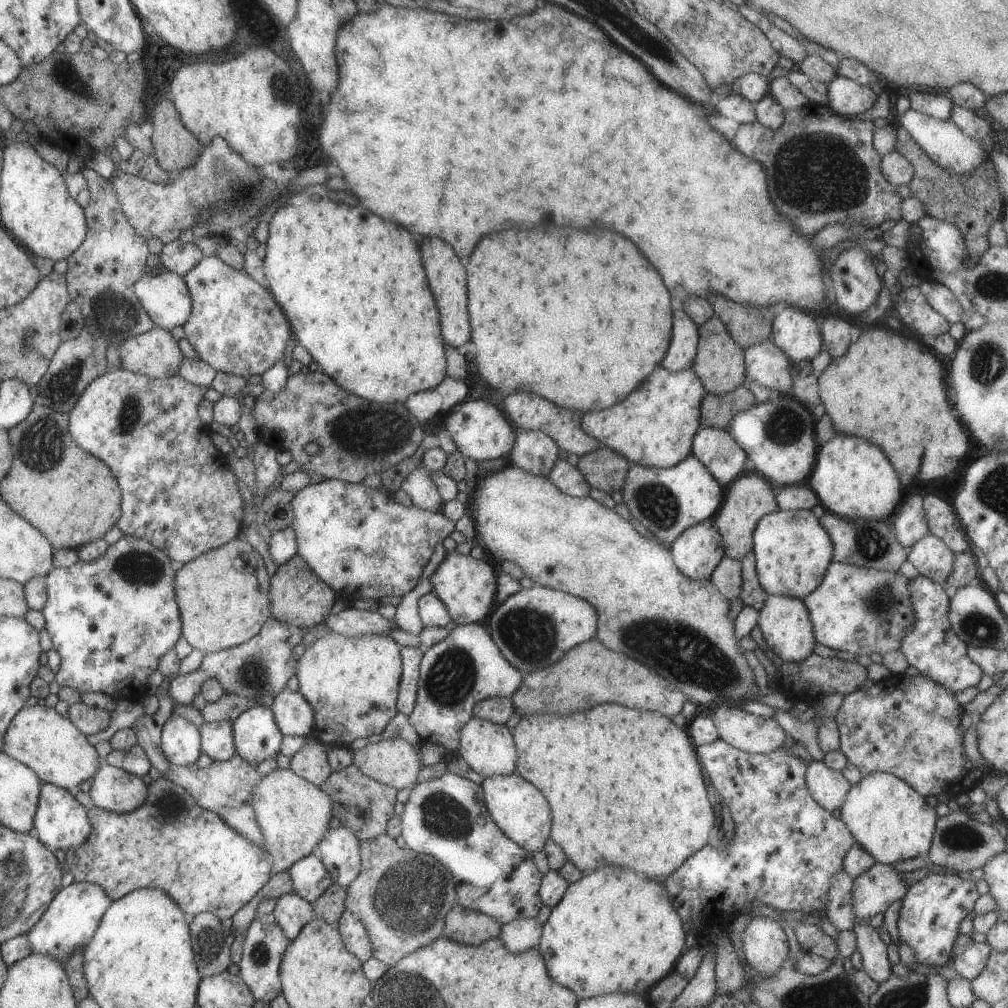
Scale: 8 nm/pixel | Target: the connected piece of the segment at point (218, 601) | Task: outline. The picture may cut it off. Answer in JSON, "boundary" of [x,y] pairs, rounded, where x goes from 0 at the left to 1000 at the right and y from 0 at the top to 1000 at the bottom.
{"boundary":[[[230,535],[218,544],[200,549],[175,568],[174,588],[181,617],[181,632],[200,648],[214,648],[246,637],[269,613],[269,572],[262,555],[248,539]]]}

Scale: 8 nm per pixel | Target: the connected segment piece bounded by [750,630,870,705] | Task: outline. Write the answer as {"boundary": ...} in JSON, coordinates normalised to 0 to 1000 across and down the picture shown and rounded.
{"boundary":[[[747,625],[744,630],[751,637],[751,641],[754,642],[766,656],[766,659],[770,661],[773,686],[775,686],[782,694],[785,694],[787,699],[794,696],[806,699],[808,695],[812,695],[813,692],[825,688],[833,688],[837,690],[842,689],[855,683],[855,679],[859,677],[859,673],[863,670],[863,666],[850,655],[837,656],[832,653],[817,653],[808,647],[802,651],[801,654],[793,658],[779,658],[761,641],[761,637],[754,625]]]}

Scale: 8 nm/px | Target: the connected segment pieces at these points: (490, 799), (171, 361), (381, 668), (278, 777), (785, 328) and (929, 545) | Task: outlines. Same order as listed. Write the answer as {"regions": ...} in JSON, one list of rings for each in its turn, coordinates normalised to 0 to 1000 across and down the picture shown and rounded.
{"regions":[[[[514,766],[502,770],[482,771],[479,780],[480,796],[494,821],[511,836],[527,846],[538,844],[547,829],[547,802],[535,782],[520,774]]],[[[157,323],[131,333],[119,343],[118,351],[119,365],[157,376],[177,372],[183,357],[177,338],[168,327]]],[[[334,628],[316,632],[313,637],[305,641],[296,655],[294,671],[298,676],[297,687],[312,704],[313,719],[317,726],[315,734],[318,737],[346,740],[355,732],[381,726],[385,716],[396,706],[394,692],[400,664],[398,642],[389,632],[379,629],[343,632]]],[[[275,761],[254,776],[250,784],[250,802],[262,829],[262,837],[272,853],[270,865],[287,863],[295,853],[313,846],[315,835],[327,821],[325,815],[330,810],[330,800],[327,788],[287,763]]],[[[790,305],[770,307],[764,336],[788,360],[806,359],[817,344],[808,315]]],[[[921,530],[910,536],[901,546],[900,556],[913,569],[936,580],[944,567],[948,556],[946,549],[933,534]]]]}

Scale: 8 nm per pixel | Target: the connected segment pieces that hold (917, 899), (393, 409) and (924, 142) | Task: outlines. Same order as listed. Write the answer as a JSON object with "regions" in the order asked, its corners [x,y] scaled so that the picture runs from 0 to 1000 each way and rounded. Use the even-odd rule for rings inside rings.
{"regions":[[[[923,866],[919,871],[909,875],[907,879],[901,881],[896,892],[896,899],[893,901],[891,909],[891,925],[893,925],[893,935],[899,936],[907,942],[908,949],[912,955],[921,958],[938,958],[944,951],[944,940],[950,930],[952,915],[966,904],[966,897],[972,891],[968,877],[965,874],[954,873],[950,868],[933,868]]],[[[319,367],[288,371],[282,385],[276,389],[262,387],[254,394],[251,412],[255,421],[256,437],[262,438],[275,446],[282,445],[290,449],[291,456],[300,462],[300,467],[309,473],[337,475],[346,479],[359,479],[365,470],[376,471],[399,456],[407,454],[421,434],[419,421],[401,400],[373,401],[356,393],[343,389],[332,377],[323,373]],[[313,438],[317,447],[313,452],[304,449],[304,440]]],[[[904,107],[896,115],[893,114],[889,121],[889,125],[897,126],[930,164],[944,174],[962,174],[981,157],[981,151],[974,146],[974,140],[960,135],[943,117],[928,118]]]]}

